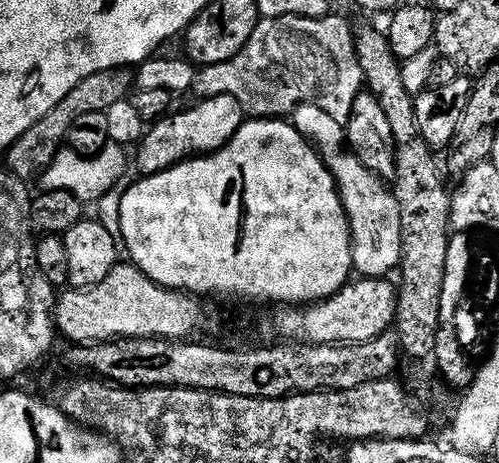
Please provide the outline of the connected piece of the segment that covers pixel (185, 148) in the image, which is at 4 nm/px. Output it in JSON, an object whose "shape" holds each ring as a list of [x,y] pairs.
{"shape":[[[220,95],[211,99],[198,99],[194,104],[195,107],[190,107],[187,111],[178,111],[175,115],[167,114],[159,118],[155,122],[159,123],[150,132],[147,130],[141,136],[143,139],[138,147],[138,167],[142,170],[143,176],[167,171],[168,168],[174,167],[177,163],[184,163],[188,159],[211,155],[241,129],[244,114],[236,97]]]}

